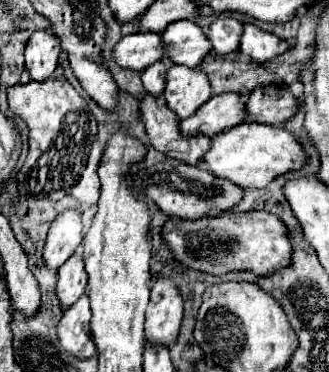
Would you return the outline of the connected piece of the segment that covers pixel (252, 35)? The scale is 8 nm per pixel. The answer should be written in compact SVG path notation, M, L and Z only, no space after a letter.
M244 23L242 37L240 37L240 51L250 55L252 61L266 63L274 59L276 55L284 53L288 49L288 41L280 41L274 33L262 31L260 27L252 23Z

